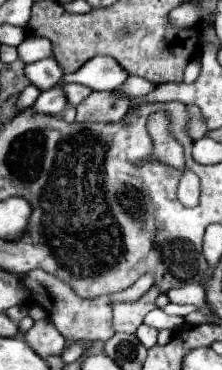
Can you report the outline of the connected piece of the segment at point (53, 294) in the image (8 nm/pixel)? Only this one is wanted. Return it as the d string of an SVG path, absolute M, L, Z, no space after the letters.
M32 270L22 278L24 288L30 294L30 300L40 304L52 324L56 326L56 330L66 338L66 340L108 340L114 330L112 330L112 304L114 302L134 302L142 296L142 292L146 292L146 288L150 288L152 284L152 276L146 274L142 276L130 290L122 290L118 294L110 294L110 296L100 296L98 300L82 300L78 298L72 288L68 288L68 284L62 284L62 280L58 280L56 276L50 276L42 270Z

